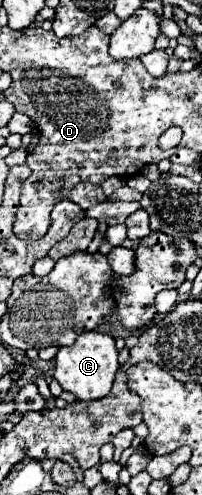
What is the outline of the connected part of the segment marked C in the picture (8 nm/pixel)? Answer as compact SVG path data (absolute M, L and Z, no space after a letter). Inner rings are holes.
M82 332L72 346L58 350L54 362L56 362L54 378L58 380L58 384L66 392L76 394L78 400L82 400L82 402L92 402L92 400L104 398L112 388L116 370L120 368L114 338L110 334L102 334L102 332Z

